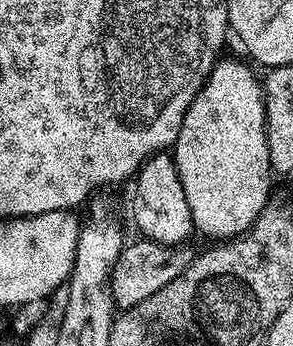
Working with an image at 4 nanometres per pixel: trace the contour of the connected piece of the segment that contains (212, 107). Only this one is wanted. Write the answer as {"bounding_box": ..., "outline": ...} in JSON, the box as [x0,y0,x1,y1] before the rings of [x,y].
{"bounding_box":[172,58,272,241],"outline":[[[219,58],[205,85],[196,93],[172,148],[174,164],[184,185],[184,197],[188,197],[188,209],[192,209],[194,230],[199,236],[207,235],[210,241],[229,241],[246,234],[272,199],[264,87],[259,76],[258,79],[254,76],[255,68],[249,62],[226,58]]]}

